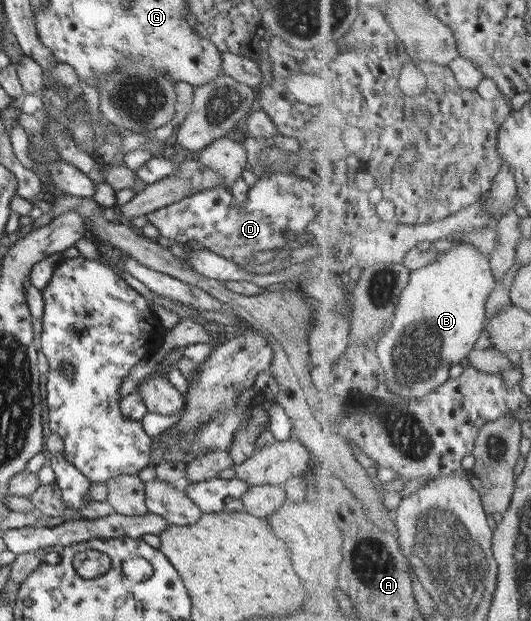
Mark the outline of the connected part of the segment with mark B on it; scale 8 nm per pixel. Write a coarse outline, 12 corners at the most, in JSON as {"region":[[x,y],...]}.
{"region":[[461,242],[412,271],[376,343],[387,388],[423,398],[469,358],[494,291]]}

